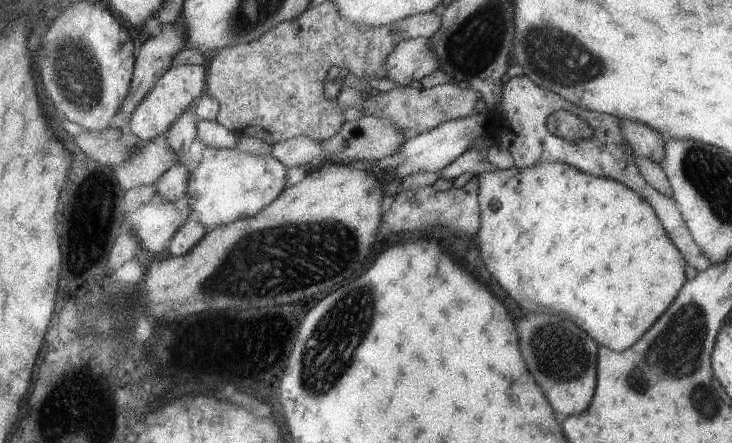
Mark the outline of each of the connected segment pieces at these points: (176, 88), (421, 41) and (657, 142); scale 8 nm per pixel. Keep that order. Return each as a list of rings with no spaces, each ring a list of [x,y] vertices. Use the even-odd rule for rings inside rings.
[[[178,62],[172,66],[166,74],[158,78],[154,88],[144,96],[144,100],[138,104],[134,114],[130,116],[127,131],[135,134],[143,143],[152,141],[159,134],[168,133],[168,128],[188,110],[188,106],[202,97],[206,88],[207,74],[201,63],[185,65]]]
[[[412,38],[398,43],[384,60],[386,77],[394,84],[404,87],[412,80],[421,80],[438,70],[434,50],[430,50],[428,38]]]
[[[620,118],[620,130],[626,138],[631,150],[642,158],[660,163],[664,158],[665,137],[660,135],[656,130],[640,124],[640,122],[628,122]]]

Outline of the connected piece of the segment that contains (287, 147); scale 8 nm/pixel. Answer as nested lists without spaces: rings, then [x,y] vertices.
[[[304,136],[278,142],[273,146],[271,154],[288,169],[294,166],[307,168],[310,162],[318,157],[327,161],[322,144]]]

